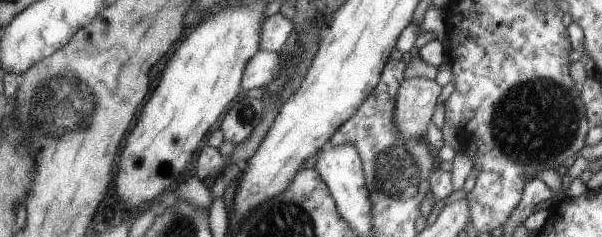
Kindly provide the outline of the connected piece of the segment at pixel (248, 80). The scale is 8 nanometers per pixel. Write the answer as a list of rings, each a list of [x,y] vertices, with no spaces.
[[[261,48],[254,53],[242,71],[242,90],[262,87],[264,83],[270,82],[279,73],[280,55],[280,52],[263,51]]]

